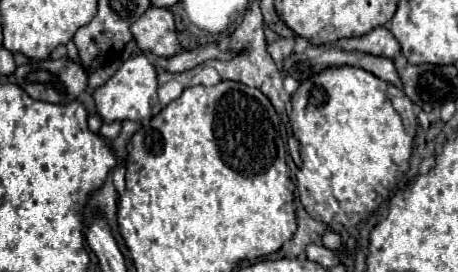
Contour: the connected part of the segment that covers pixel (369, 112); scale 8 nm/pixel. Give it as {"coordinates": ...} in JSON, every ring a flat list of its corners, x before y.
{"coordinates":[[329,67,327,71,321,71,319,75,313,75,311,79,303,81,299,85,299,89,295,91,295,95,291,97,291,127,293,127,293,135,299,139,301,143,301,169,297,173,297,189,299,189,299,197,301,203,305,207,305,211,321,221,327,223,331,227,355,227,361,221,365,221,365,217,369,217,381,201,385,201,389,197,389,193,393,191,393,187,399,183,399,179,407,173,409,169,409,157,413,151,413,141,415,141,415,127,417,127,417,119,413,115,413,103,403,95,403,91,375,75,371,75,369,71,357,69,357,67]]}

